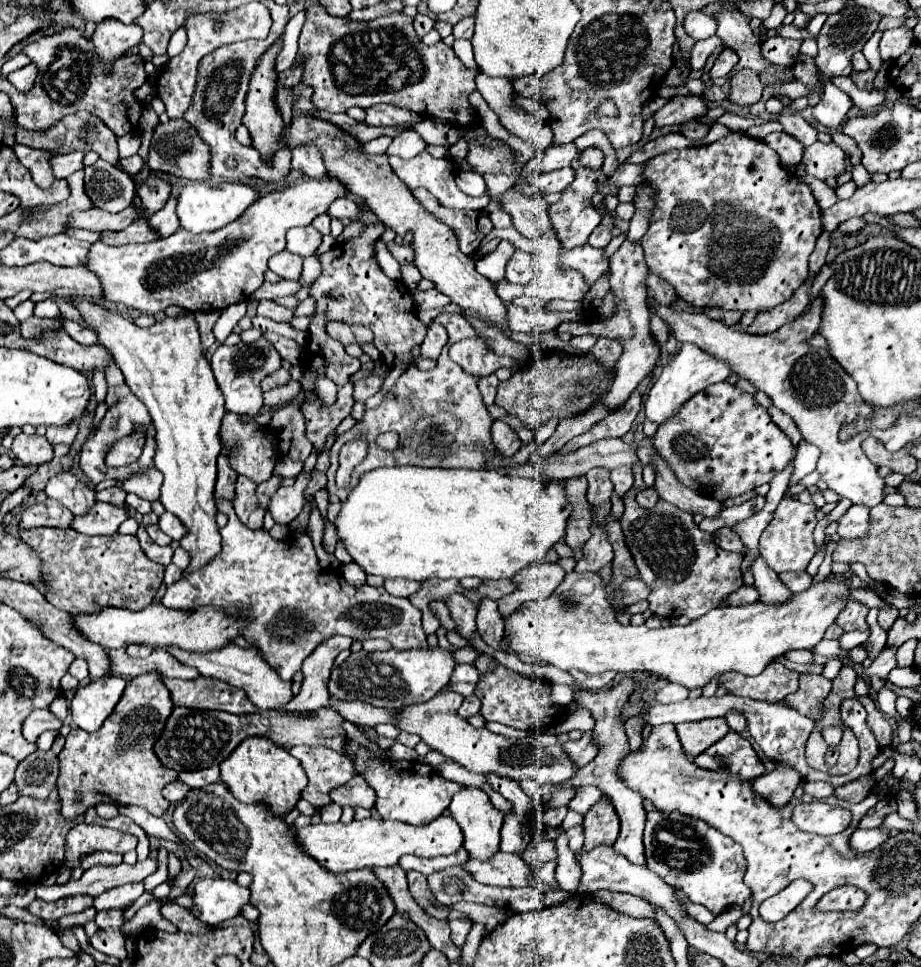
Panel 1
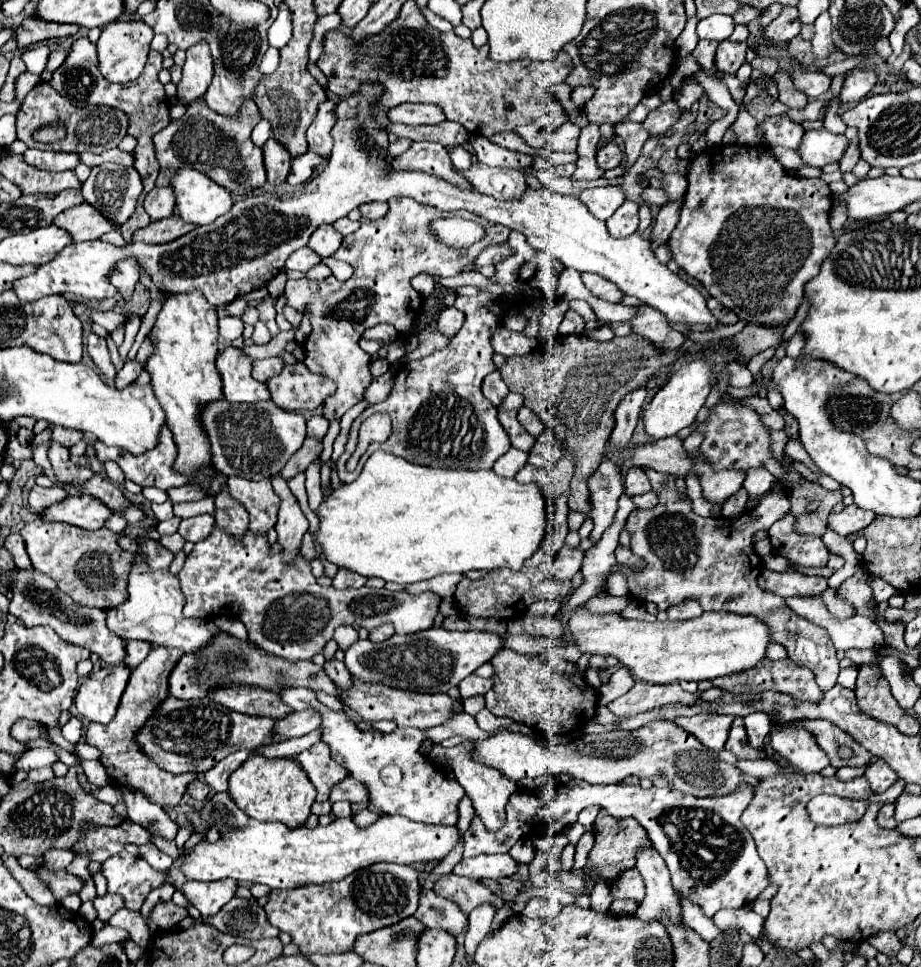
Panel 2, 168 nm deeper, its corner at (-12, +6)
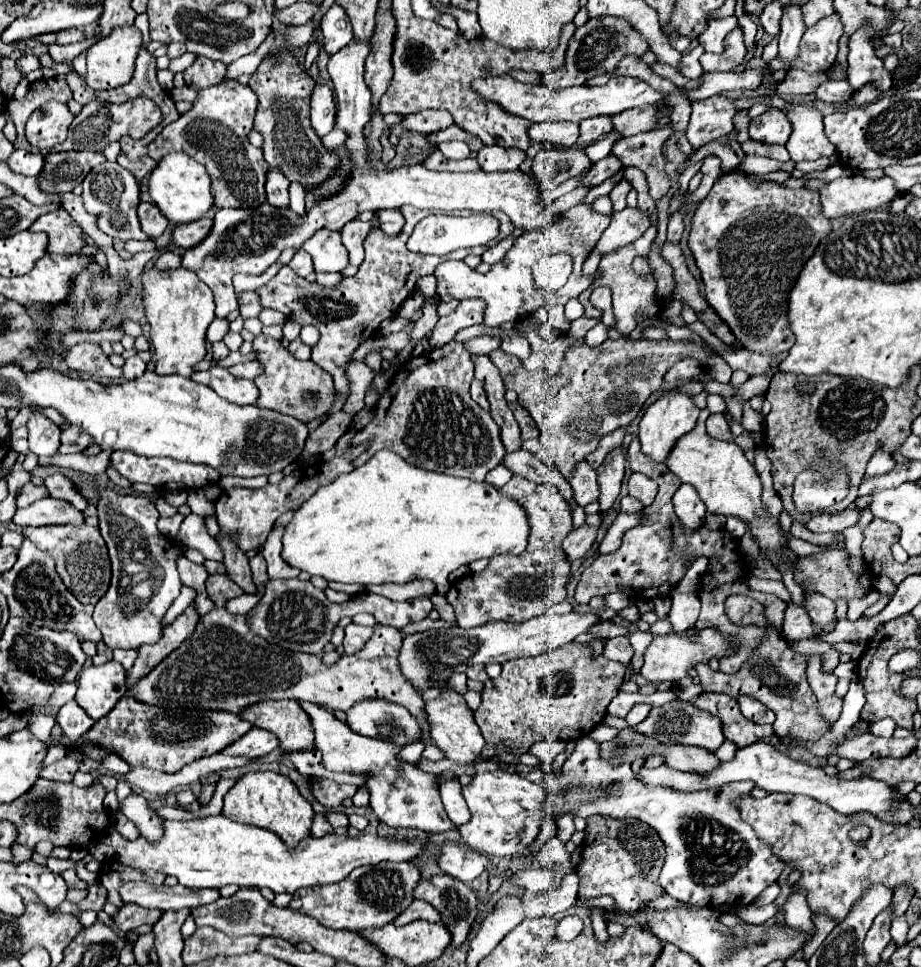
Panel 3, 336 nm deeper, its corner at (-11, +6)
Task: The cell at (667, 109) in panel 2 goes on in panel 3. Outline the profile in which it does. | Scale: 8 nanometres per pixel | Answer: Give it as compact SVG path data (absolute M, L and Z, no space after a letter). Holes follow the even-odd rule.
M645 106L645 108L631 108L619 114L611 116L613 130L623 136L633 136L639 132L647 132L657 126L657 108Z

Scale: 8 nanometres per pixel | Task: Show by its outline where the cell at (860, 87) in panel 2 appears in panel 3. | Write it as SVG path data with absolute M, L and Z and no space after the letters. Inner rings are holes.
M865 22L857 32L849 38L849 70L847 80L849 84L859 90L865 84L875 84L879 90L891 88L891 76L883 68L883 62L875 56L871 40L875 36L875 28Z

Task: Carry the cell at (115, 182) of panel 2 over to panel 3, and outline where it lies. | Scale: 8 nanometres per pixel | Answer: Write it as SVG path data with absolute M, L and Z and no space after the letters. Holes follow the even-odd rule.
M103 162L95 166L83 180L83 200L85 210L97 218L97 226L103 234L113 240L147 240L139 226L137 206L139 206L139 184L135 176L119 166L117 162Z

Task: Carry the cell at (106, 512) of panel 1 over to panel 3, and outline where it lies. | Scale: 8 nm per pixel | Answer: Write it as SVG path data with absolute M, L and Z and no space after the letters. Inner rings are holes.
M43 498L27 508L17 510L11 520L21 528L45 524L83 524L83 514L63 500Z

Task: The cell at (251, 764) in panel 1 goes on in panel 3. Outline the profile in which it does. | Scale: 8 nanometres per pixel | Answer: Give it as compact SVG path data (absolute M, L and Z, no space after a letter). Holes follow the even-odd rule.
M249 772L243 778L239 778L237 784L225 794L225 804L223 804L221 814L235 822L271 830L273 834L279 834L279 838L287 846L297 846L303 838L311 834L313 808L301 794L299 794L299 800L293 800L295 798L293 786L295 784L287 776L277 774L277 772Z

